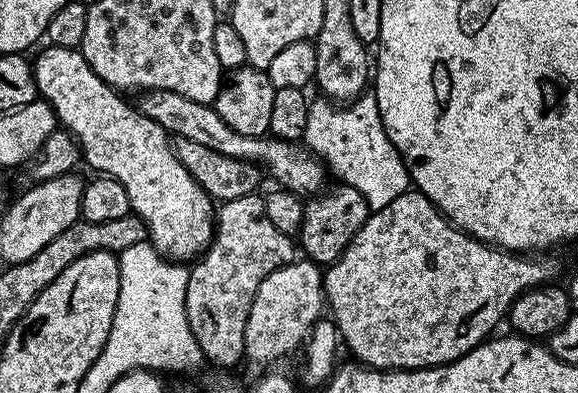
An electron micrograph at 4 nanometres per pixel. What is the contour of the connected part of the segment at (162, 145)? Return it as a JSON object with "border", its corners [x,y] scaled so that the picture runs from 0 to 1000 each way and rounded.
{"border":[[[78,117],[78,125],[66,137],[64,153],[55,155],[57,196],[64,211],[64,242],[69,252],[92,272],[92,285],[99,293],[104,323],[114,336],[126,344],[128,359],[137,369],[138,394],[163,430],[163,440],[176,448],[190,448],[206,463],[213,463],[213,473],[220,483],[220,504],[223,506],[223,527],[228,547],[239,550],[251,567],[254,611],[265,623],[280,654],[291,664],[334,667],[353,644],[369,613],[369,593],[372,588],[372,511],[351,483],[351,473],[344,473],[344,463],[337,463],[337,453],[330,453],[330,443],[324,443],[324,422],[317,422],[317,412],[310,412],[306,394],[299,389],[299,361],[291,336],[282,331],[282,321],[275,321],[275,310],[261,310],[261,300],[254,300],[254,290],[244,285],[242,272],[221,265],[215,254],[211,237],[199,229],[185,209],[178,209],[178,198],[171,198],[171,188],[164,188],[164,178],[157,178],[157,168],[151,168],[151,148],[144,148],[144,137],[131,122],[99,122],[93,117]]]}

